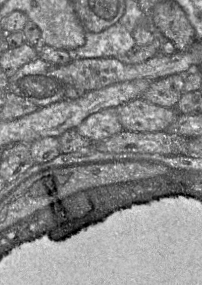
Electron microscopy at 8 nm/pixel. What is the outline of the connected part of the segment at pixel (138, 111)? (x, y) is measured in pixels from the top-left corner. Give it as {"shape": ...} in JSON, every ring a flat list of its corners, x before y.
{"shape":[[142,98,124,103,116,109,123,129,133,132,165,131,178,115,174,108,156,105]]}

